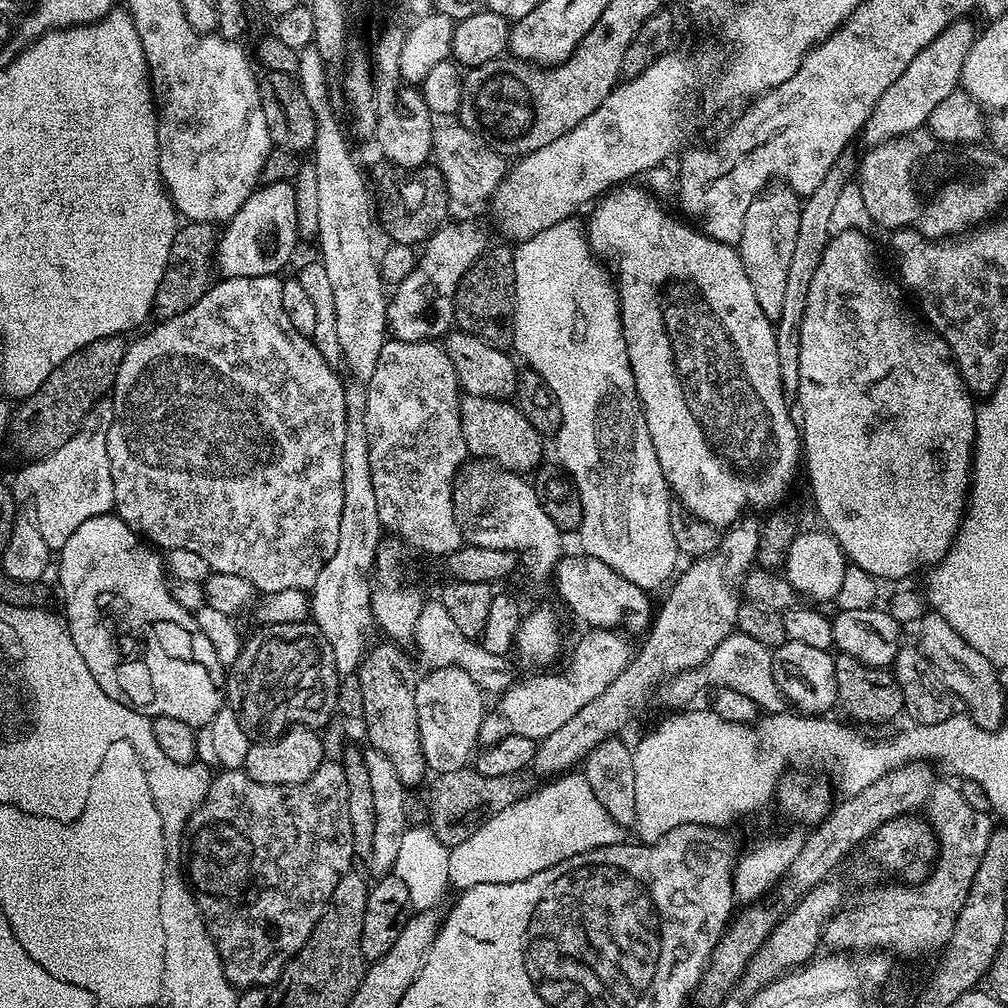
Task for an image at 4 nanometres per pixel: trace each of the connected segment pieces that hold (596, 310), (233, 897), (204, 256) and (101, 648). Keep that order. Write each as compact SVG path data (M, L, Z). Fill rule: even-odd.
M569 218L542 230L542 234L534 234L534 238L521 240L515 245L514 251L514 278L516 279L516 305L513 310L513 334L511 347L516 348L515 355L521 361L525 360L527 367L536 372L548 383L552 395L556 397L556 404L562 406L562 422L560 429L556 431L554 443L556 443L556 456L559 467L571 476L576 484L578 494L582 498L582 510L584 517L578 529L578 537L584 543L583 551L590 556L596 556L600 560L607 560L608 565L618 574L622 574L628 580L645 582L644 580L667 580L673 579L672 571L676 568L678 551L676 547L677 529L672 529L672 504L668 480L662 474L662 466L658 462L658 454L654 450L654 442L650 438L650 430L646 426L644 408L640 404L640 395L634 382L634 374L628 357L628 347L624 337L624 327L620 321L620 298L616 290L613 277L599 264L597 253L592 251L588 244L588 237L579 219Z
M332 758L325 759L320 764L318 770L312 775L314 782L322 782L322 812L318 812L318 802L308 804L308 802L288 802L286 792L282 790L272 790L270 784L259 784L254 782L243 770L224 770L213 779L210 790L206 794L207 803L204 804L203 811L196 816L193 824L193 879L196 880L198 895L200 895L201 908L204 908L205 916L208 916L207 926L208 937L216 943L216 953L220 956L220 965L224 971L224 978L231 987L237 990L247 988L267 989L275 985L283 974L284 968L302 950L302 946L310 938L314 926L324 916L325 910L332 903L334 886L342 882L342 878L347 876L354 868L354 834L350 827L350 814L348 810L348 795L346 794L346 774L343 763L332 761Z
M188 222L177 231L170 246L168 265L162 274L162 282L158 282L158 290L152 303L157 321L163 322L190 310L190 306L194 306L194 302L198 302L198 298L202 298L208 292L214 280L212 272L214 276L217 239L217 229L210 224Z
M109 514L98 518L90 518L90 522L82 522L82 526L78 526L78 530L74 530L74 534L70 534L66 546L59 548L58 556L60 556L60 584L64 587L65 613L63 612L63 615L66 617L68 632L74 638L74 646L78 646L78 654L82 654L82 662L86 662L90 674L94 674L94 682L98 682L98 686L102 686L102 690L106 690L106 694L110 698L114 698L114 702L134 710L141 717L165 716L166 718L178 718L178 722L186 722L197 730L203 729L203 724L204 727L211 725L212 719L220 713L221 708L225 707L226 704L226 700L224 700L224 672L226 672L226 666L222 662L218 662L218 654L214 654L214 646L210 646L210 638L206 638L206 634L197 630L195 615L187 612L172 597L169 581L164 581L164 578L166 579L166 564L161 553L155 547L145 543L125 520L121 520L115 514Z

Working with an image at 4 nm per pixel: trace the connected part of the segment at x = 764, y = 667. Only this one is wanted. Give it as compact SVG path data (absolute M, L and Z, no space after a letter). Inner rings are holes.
M741 632L730 633L701 667L685 670L668 678L667 682L657 689L657 697L660 696L660 704L667 708L672 702L684 702L698 691L716 687L750 698L767 713L785 711L786 698L773 670L773 655L773 651L757 639Z

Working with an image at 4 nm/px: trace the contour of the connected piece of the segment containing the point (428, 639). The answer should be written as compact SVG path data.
M439 602L425 603L422 614L418 618L414 645L416 652L420 655L420 660L429 669L434 668L461 668L474 678L474 682L485 694L503 694L512 687L517 679L516 672L512 669L512 664L504 656L499 656L496 652L491 652L488 648L483 648L483 643L466 638L462 630L458 630L454 618L446 614L446 606Z

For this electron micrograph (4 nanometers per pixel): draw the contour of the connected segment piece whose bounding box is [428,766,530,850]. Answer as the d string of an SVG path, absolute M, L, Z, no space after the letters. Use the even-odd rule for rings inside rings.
M465 766L453 772L442 772L432 784L432 805L428 812L432 815L430 827L438 842L446 849L457 848L474 830L478 830L488 817L506 810L515 800L523 800L529 795L527 775L515 772L509 776L486 778L486 774L477 772L475 767Z

